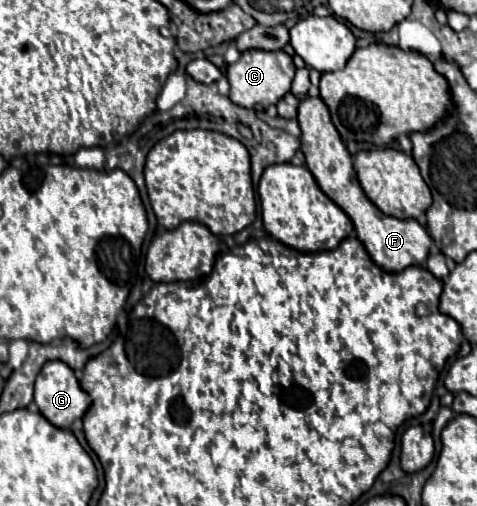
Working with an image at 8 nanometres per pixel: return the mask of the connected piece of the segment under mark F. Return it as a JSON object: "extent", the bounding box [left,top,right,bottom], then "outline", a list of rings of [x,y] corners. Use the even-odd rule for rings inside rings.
{"extent":[297,96,431,272],"outline":[[[309,96],[299,102],[299,112],[297,112],[297,122],[301,126],[301,150],[305,154],[307,168],[315,176],[319,188],[337,204],[341,206],[347,216],[351,218],[357,238],[363,242],[367,248],[369,256],[377,262],[387,272],[401,272],[409,266],[421,266],[427,260],[427,254],[431,250],[431,236],[427,230],[417,222],[417,220],[397,220],[387,214],[383,214],[361,190],[355,170],[353,170],[353,160],[351,154],[347,152],[337,128],[331,122],[329,110],[325,102],[319,96]]]}

